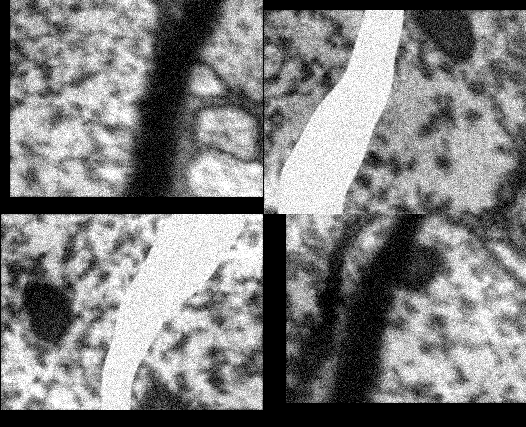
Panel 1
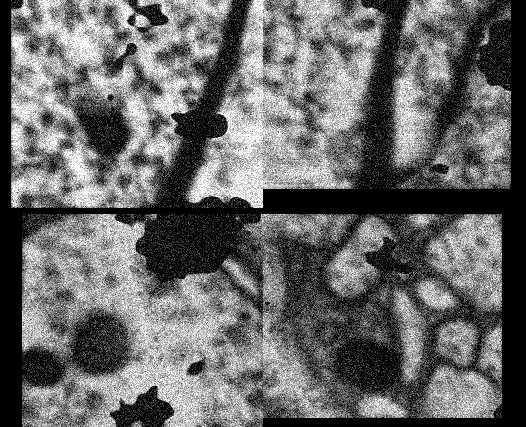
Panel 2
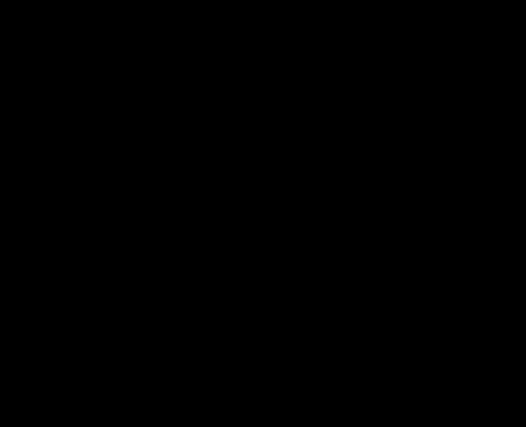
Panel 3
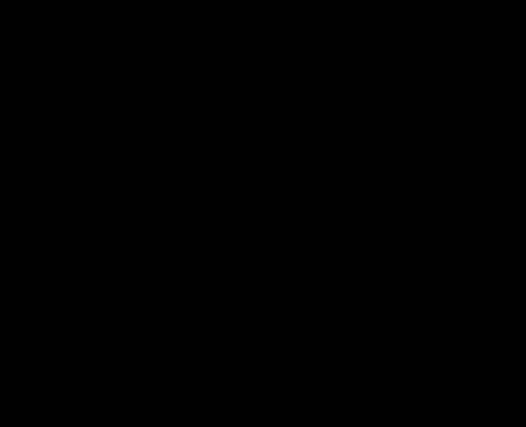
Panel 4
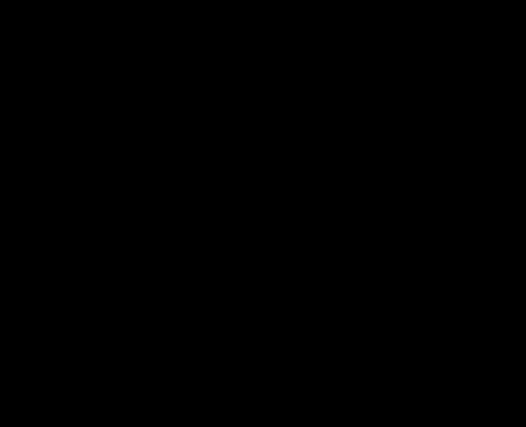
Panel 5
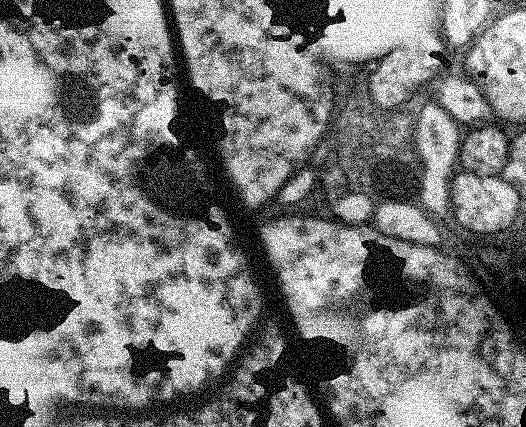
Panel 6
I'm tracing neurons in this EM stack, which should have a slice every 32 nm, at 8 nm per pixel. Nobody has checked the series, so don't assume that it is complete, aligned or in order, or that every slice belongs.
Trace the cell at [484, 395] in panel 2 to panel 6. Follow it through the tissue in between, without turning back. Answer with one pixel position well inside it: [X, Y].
[485, 204]

